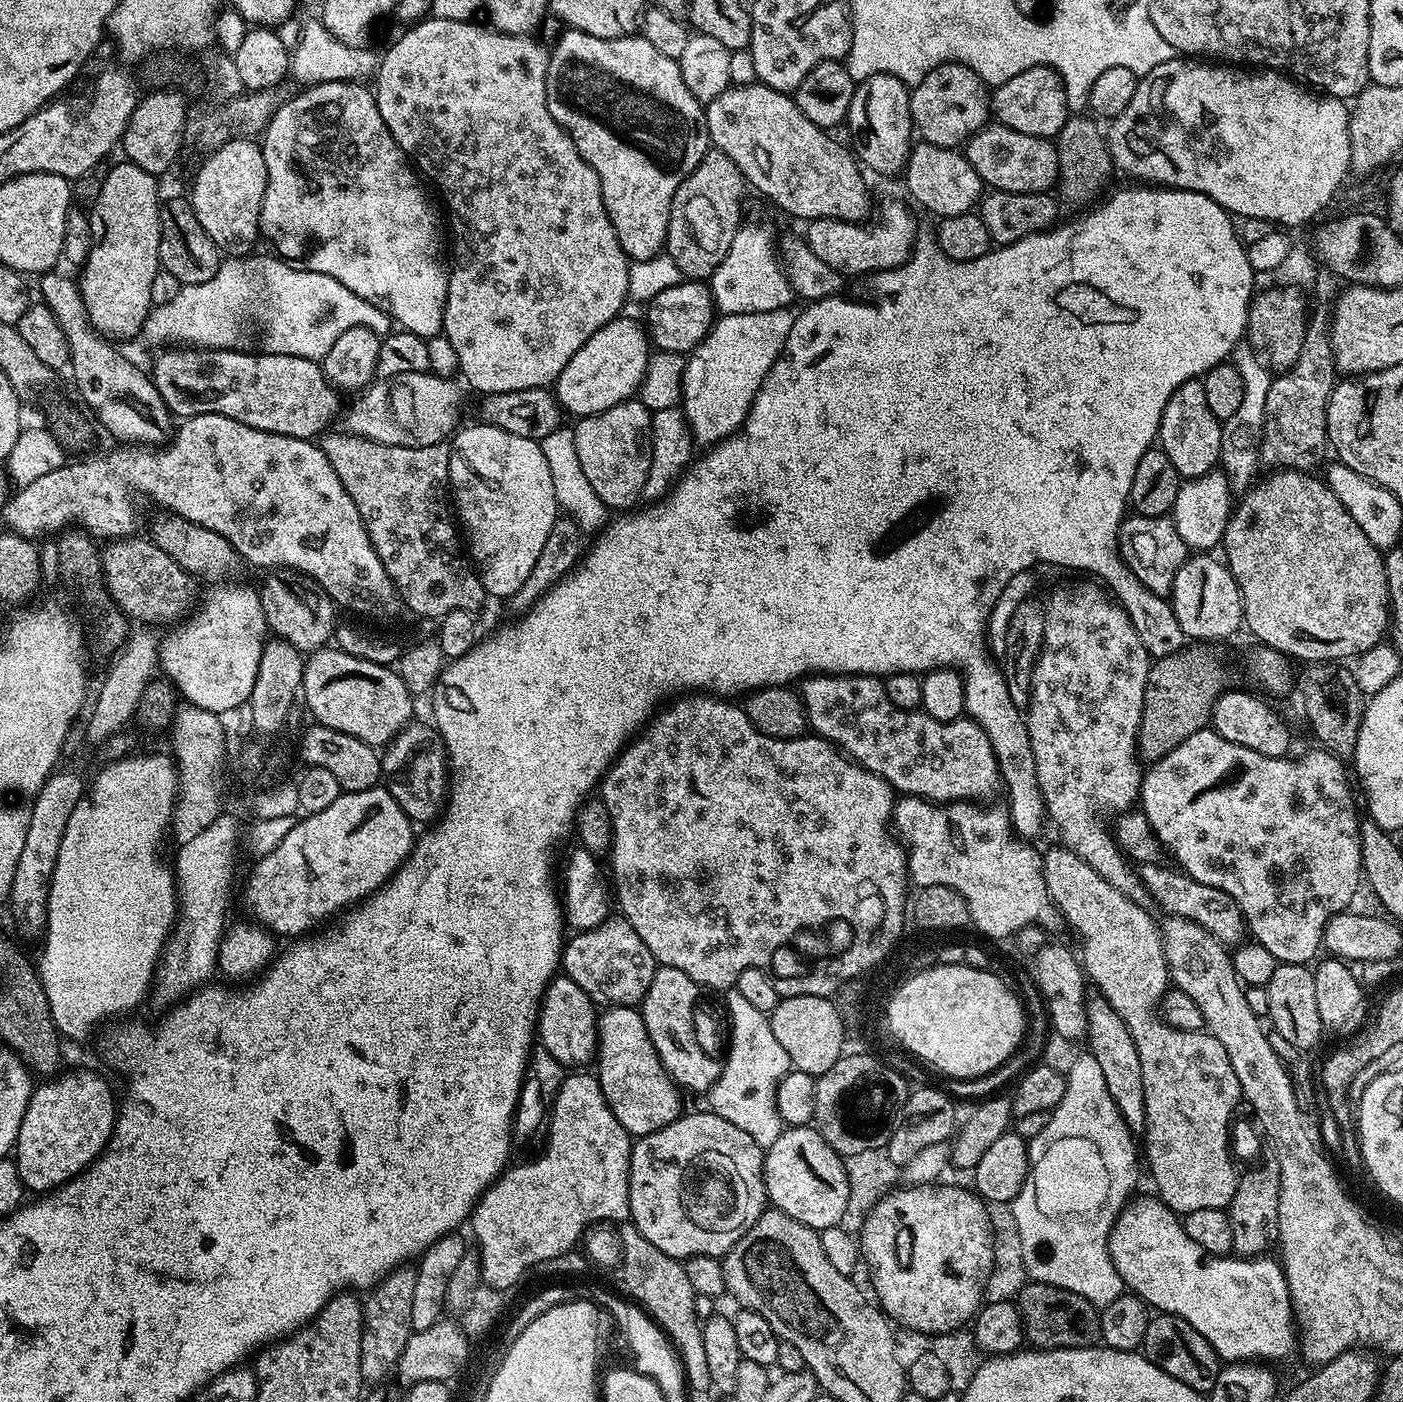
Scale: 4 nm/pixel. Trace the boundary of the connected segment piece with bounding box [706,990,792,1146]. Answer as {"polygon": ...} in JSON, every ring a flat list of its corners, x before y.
{"polygon":[[734,990,729,991,727,996,726,1011,730,1017,730,1043,726,1049,722,1074,718,1078,718,1082,707,1093,706,1099,712,1103,709,1104,711,1111,734,1122,734,1126,738,1126,738,1130,746,1130,746,1134,750,1134,750,1138,754,1138,754,1142,758,1142,761,1146,767,1146,778,1142,781,1132,786,1127,784,1121,780,1119,780,1111,776,1105,776,1086,778,1081,792,1068,792,1063,786,1050,782,1050,778,1038,774,1038,769,1013,757,1010,751,1002,746,1002,746,998,742,998,742,994,738,994]]}

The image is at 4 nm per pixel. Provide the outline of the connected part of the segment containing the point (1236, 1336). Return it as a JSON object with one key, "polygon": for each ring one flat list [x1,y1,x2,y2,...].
{"polygon":[[1151,1199,1145,1204,1133,1203,1125,1207,1108,1236,1110,1258,1125,1289,1131,1295,1139,1296,1149,1309,1190,1322,1190,1326,1210,1342,1221,1361,1270,1362,1266,1360,1280,1360,1295,1348,1297,1351,1298,1328,1294,1323,1292,1295,1288,1292,1283,1267,1275,1259,1267,1260,1268,1256,1264,1254,1245,1259,1244,1268,1236,1268,1235,1259,1207,1255,1202,1246,1186,1234,1181,1217,1171,1212,1160,1199]]}

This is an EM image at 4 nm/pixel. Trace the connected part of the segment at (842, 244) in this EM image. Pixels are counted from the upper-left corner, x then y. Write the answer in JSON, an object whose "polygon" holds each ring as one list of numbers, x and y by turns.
{"polygon":[[892,200,880,212,877,224,853,222,851,220,813,220,807,225,809,250,830,268,845,278,867,277,874,272,885,272,905,264,916,247,918,225,912,212,904,204]]}

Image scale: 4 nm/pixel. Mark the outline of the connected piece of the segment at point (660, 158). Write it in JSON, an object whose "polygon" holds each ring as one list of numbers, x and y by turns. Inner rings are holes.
{"polygon":[[564,30,560,36,560,41,556,44,556,49,553,47,548,57,546,106,550,110,550,118,554,118,554,122,558,122,558,126,564,128,574,142,574,146,578,146,578,154,582,154,584,161,598,174,604,205,608,211,610,222,618,234,618,242,624,253,633,261,649,260,651,256,657,255,665,247,668,238,672,199,678,186,700,165,702,158,710,150,705,105,698,98,694,98,694,94,690,94,690,86,686,86,686,82,682,80,682,70,679,63,666,58,666,54,654,50,654,46,650,46,650,42,646,42,646,38,642,34,629,34,618,38,594,38,585,32]]}

